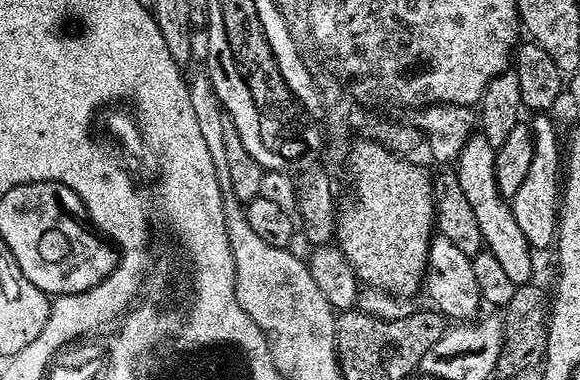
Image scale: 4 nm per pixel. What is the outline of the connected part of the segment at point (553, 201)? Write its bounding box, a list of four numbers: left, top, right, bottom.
[509,112,561,251]

